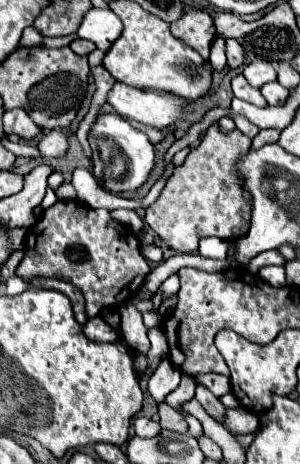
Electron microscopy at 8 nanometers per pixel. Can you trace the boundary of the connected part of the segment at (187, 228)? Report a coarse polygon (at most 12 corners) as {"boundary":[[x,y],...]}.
{"boundary":[[214,122],[146,208],[176,252],[250,226],[240,130]]}

